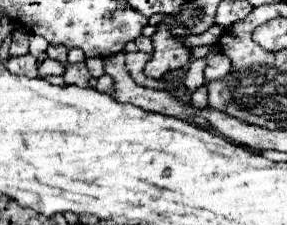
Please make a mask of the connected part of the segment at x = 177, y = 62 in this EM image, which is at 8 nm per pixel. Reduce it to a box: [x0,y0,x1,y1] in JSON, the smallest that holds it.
[145,23,191,79]

